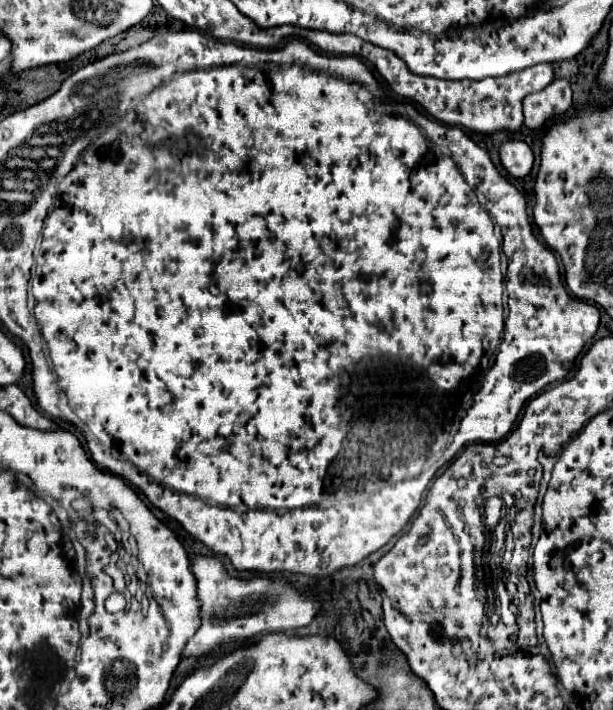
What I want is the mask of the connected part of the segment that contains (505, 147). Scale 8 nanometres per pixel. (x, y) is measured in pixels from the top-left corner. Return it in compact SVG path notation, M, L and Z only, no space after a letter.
M510 139L500 145L500 161L512 177L526 177L534 165L534 153L524 141Z

